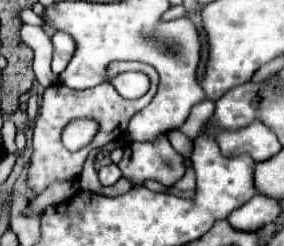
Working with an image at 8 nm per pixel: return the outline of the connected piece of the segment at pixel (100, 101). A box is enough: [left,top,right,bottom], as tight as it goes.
[28,62,158,194]

